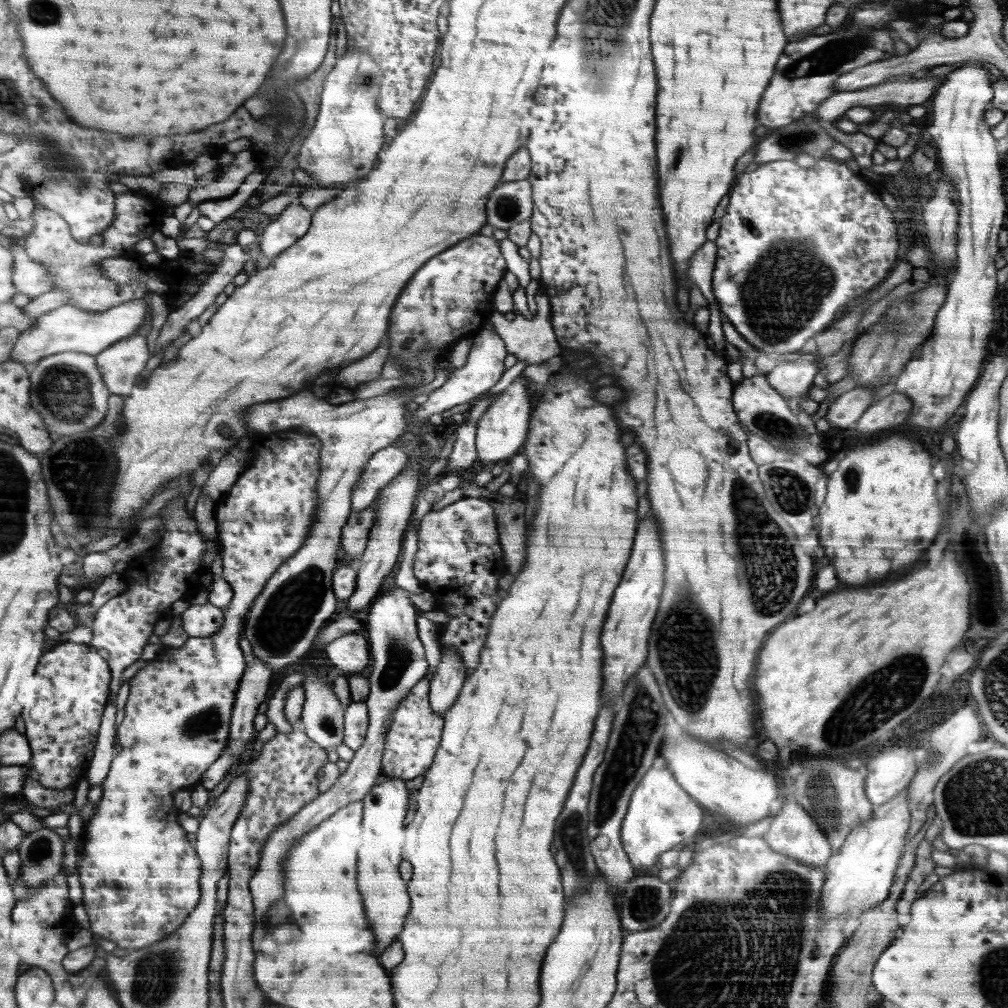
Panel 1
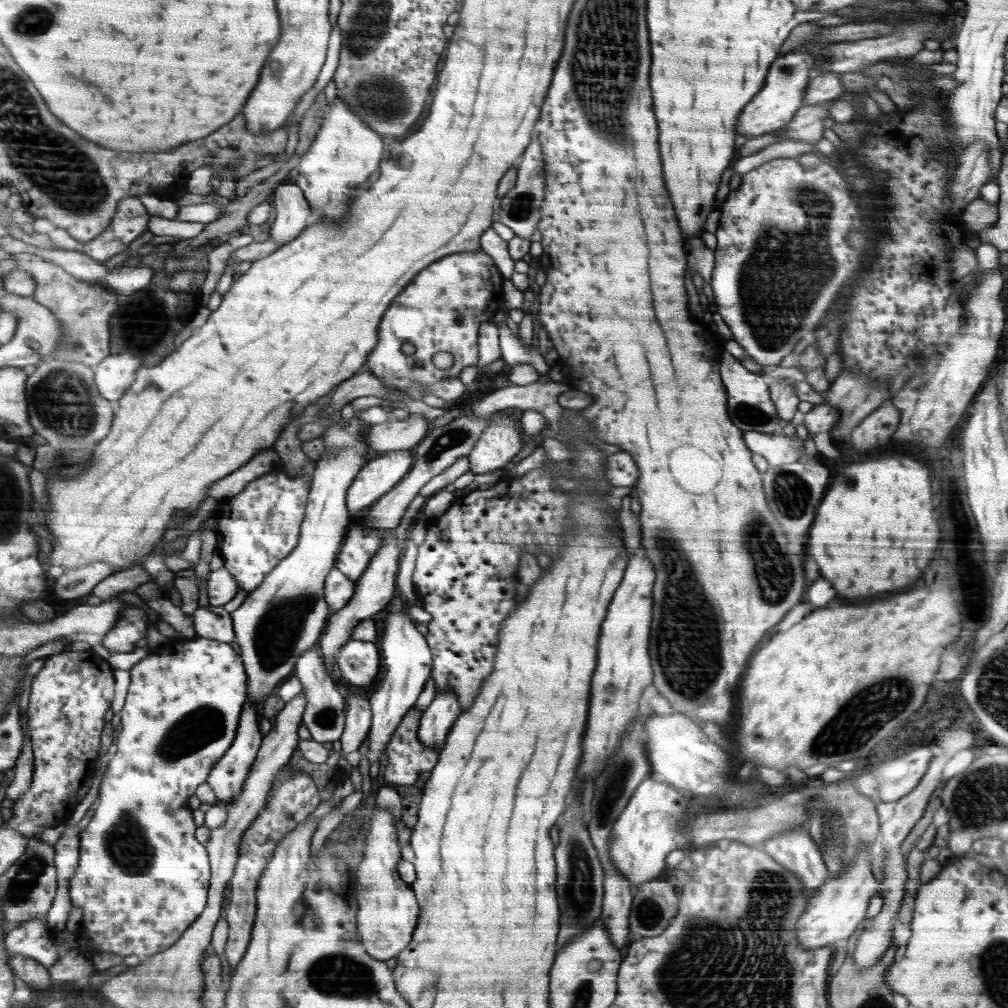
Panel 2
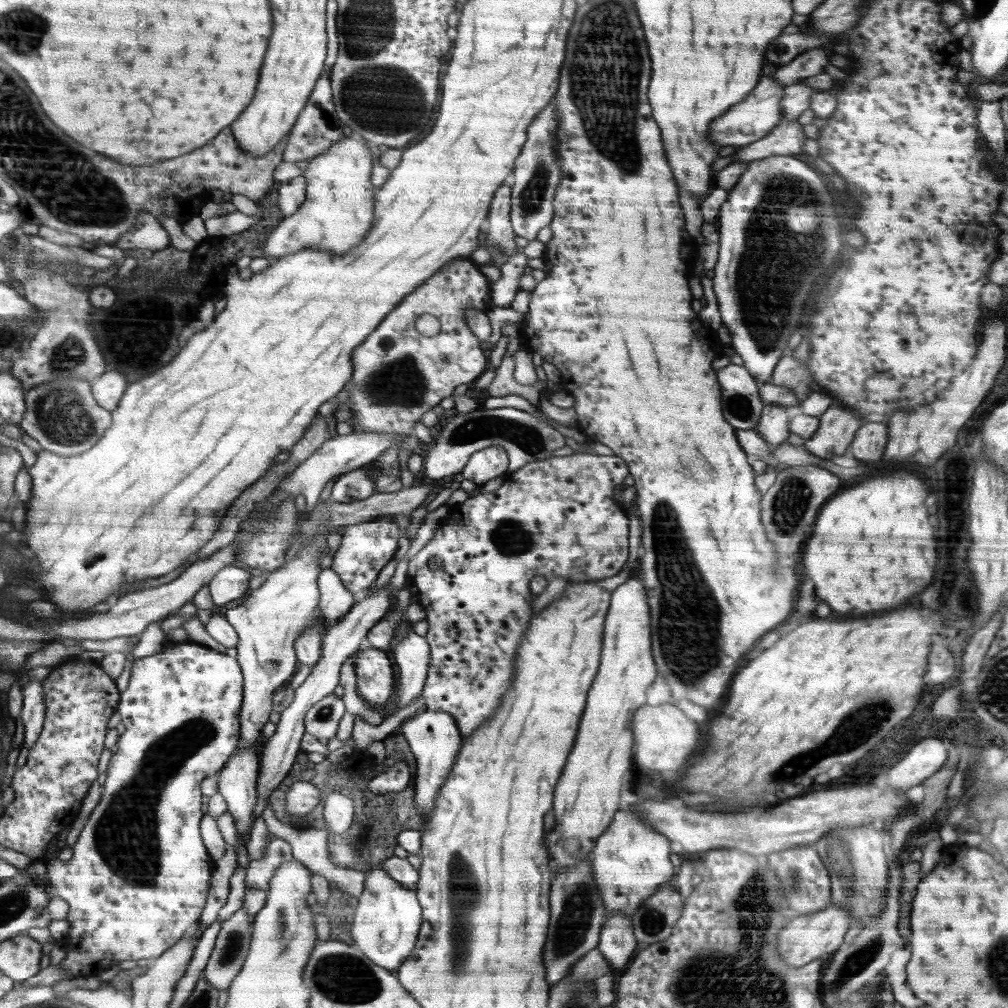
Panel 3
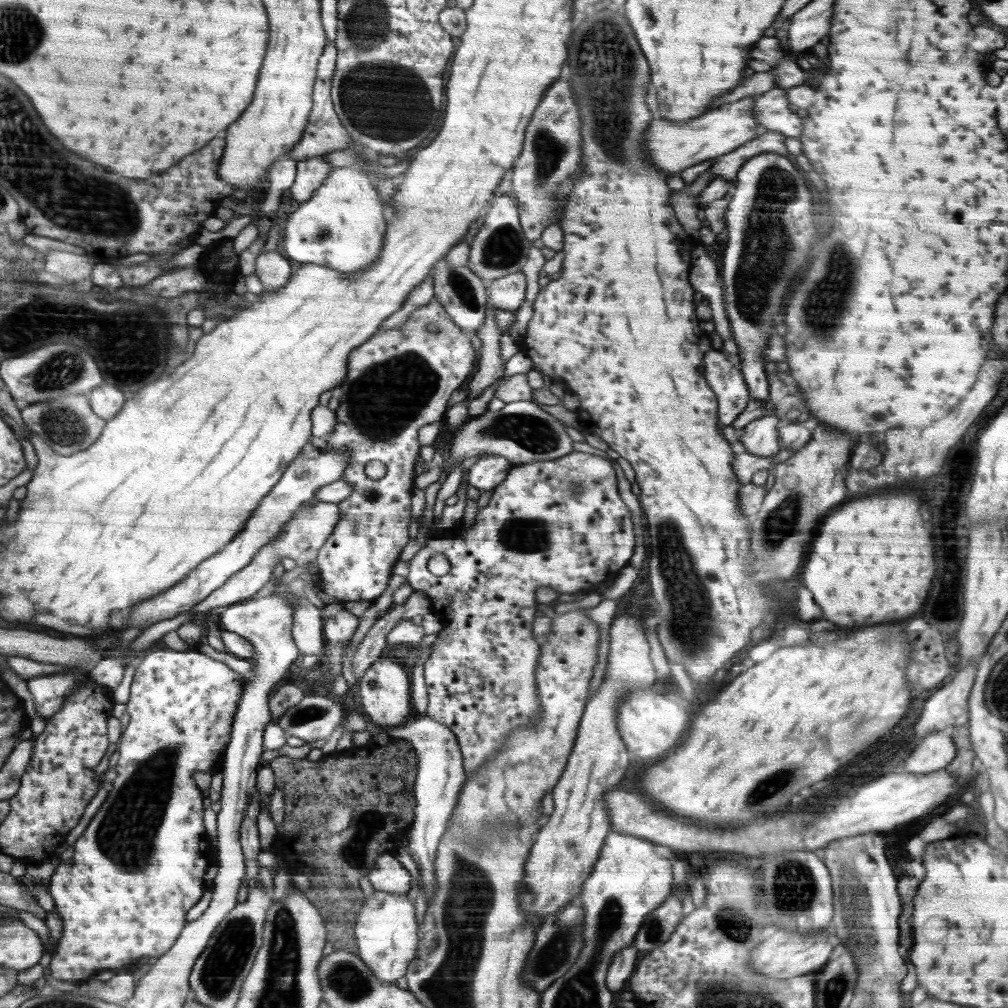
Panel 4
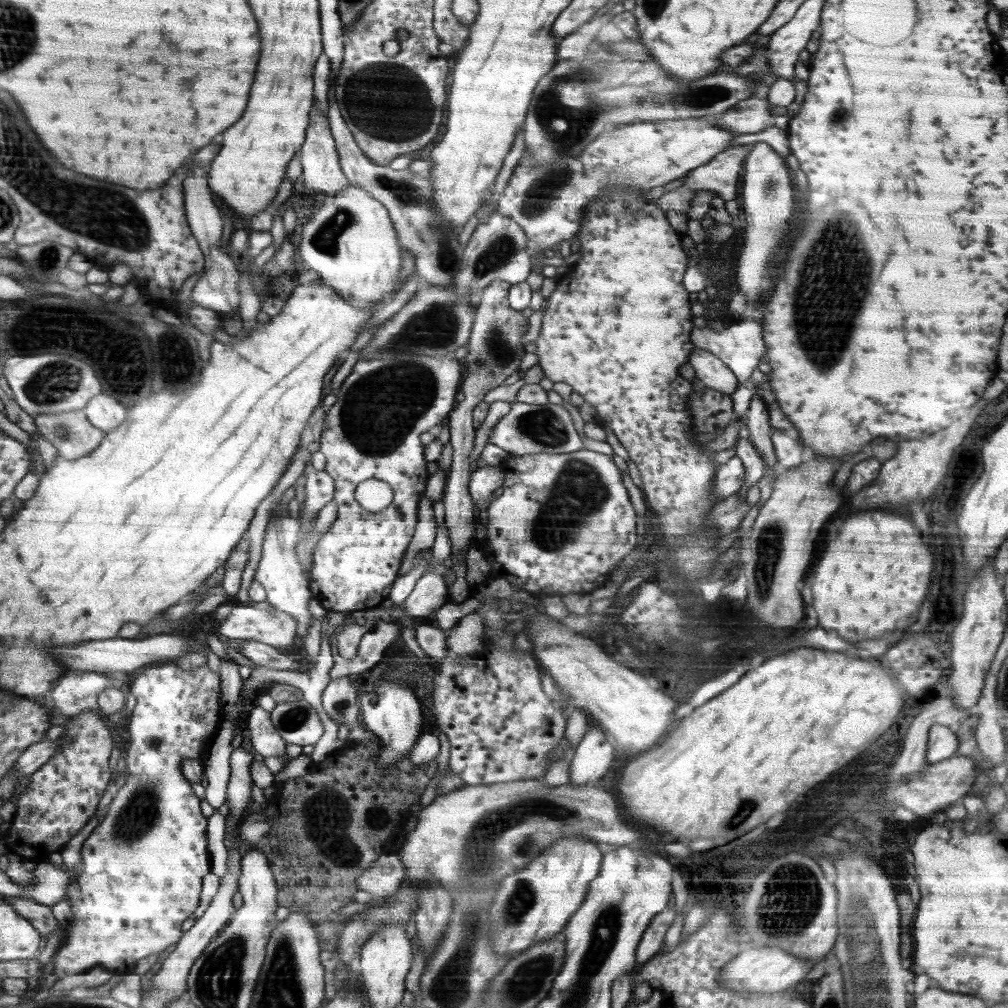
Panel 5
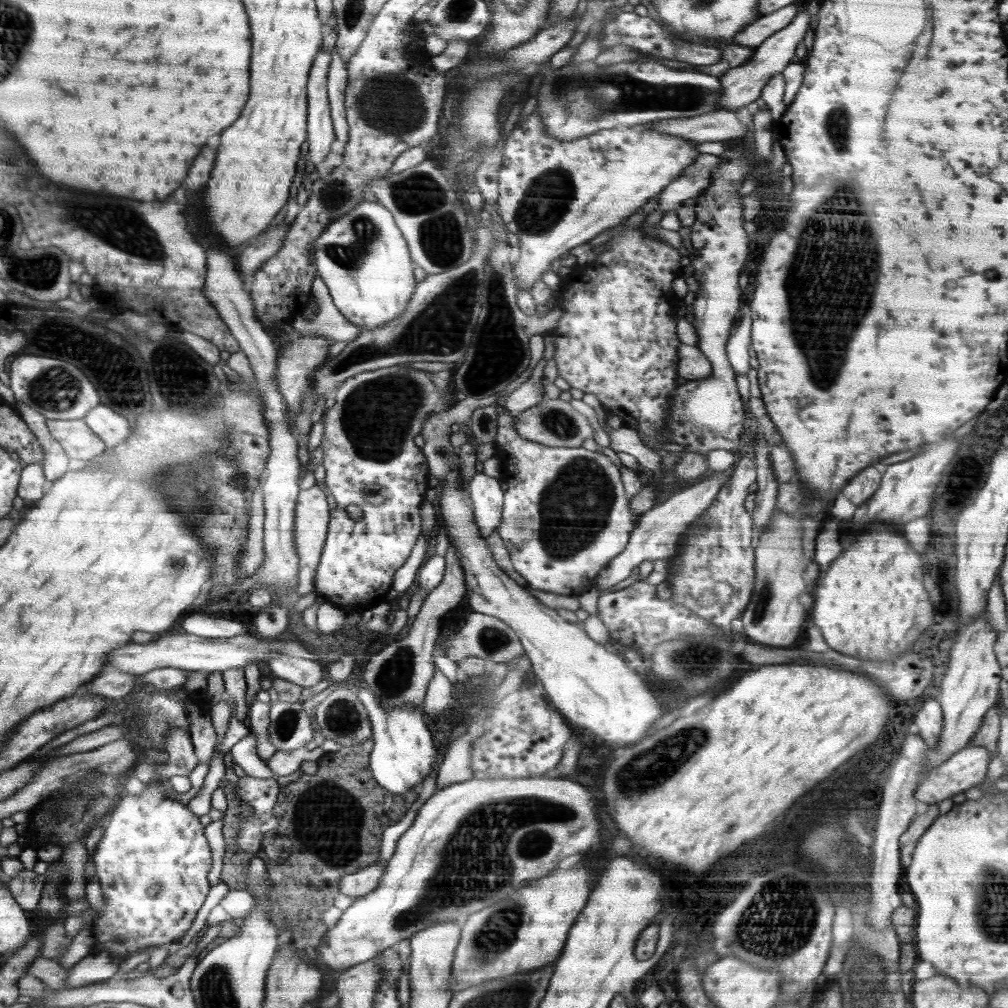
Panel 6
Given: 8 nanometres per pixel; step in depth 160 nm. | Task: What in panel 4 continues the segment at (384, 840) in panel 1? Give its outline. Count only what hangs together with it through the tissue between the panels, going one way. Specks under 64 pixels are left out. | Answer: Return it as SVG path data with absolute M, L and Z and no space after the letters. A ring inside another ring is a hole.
M382 892L366 897L363 907L356 914L354 947L360 951L362 962L382 983L396 983L406 975L410 962L417 957L418 935L416 932L416 910L406 896L398 893Z

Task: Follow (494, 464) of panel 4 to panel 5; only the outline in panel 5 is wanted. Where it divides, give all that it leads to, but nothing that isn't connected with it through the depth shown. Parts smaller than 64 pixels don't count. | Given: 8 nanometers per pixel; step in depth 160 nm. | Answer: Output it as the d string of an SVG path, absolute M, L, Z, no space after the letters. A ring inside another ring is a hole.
M501 466L478 468L470 476L468 491L476 507L476 513L488 509L494 492L505 484L505 475Z

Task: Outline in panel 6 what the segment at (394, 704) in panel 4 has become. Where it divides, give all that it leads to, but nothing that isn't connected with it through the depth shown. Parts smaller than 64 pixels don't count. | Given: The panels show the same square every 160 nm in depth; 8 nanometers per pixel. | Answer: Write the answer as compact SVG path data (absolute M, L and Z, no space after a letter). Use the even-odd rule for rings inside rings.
M357 687L357 697L366 707L371 720L374 747L369 757L369 765L378 784L394 794L404 794L419 786L434 768L436 748L432 744L432 734L422 720L422 714L416 712L418 708L411 706L393 706L385 708L376 698L372 690Z

